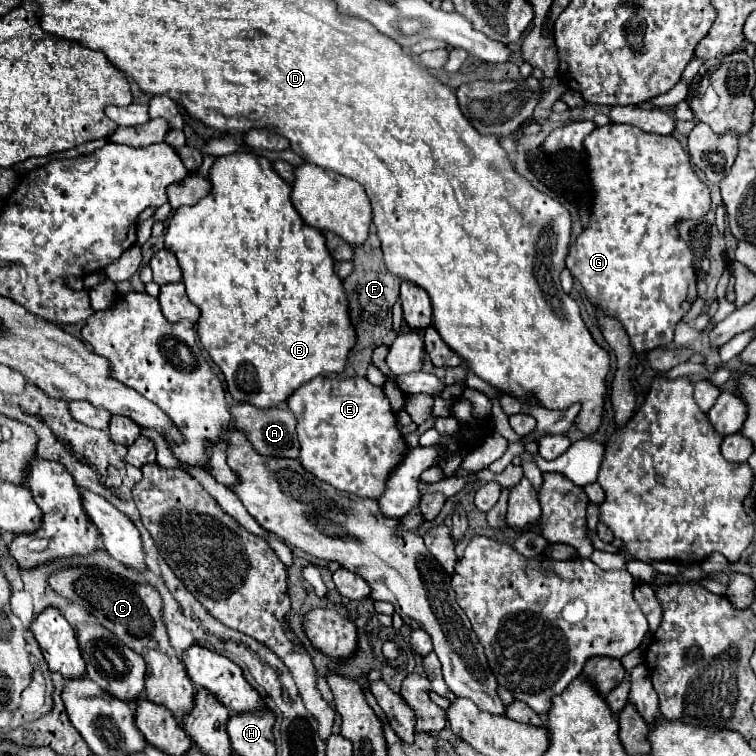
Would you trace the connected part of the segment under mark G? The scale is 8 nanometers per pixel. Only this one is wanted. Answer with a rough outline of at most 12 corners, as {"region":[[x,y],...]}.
{"region":[[586,136],[566,268],[636,352],[696,300],[678,222],[710,190],[674,136]]}

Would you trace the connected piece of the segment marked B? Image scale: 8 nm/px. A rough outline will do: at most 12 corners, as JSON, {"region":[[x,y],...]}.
{"region":[[250,152],[164,244],[238,402],[344,372],[324,234]]}

